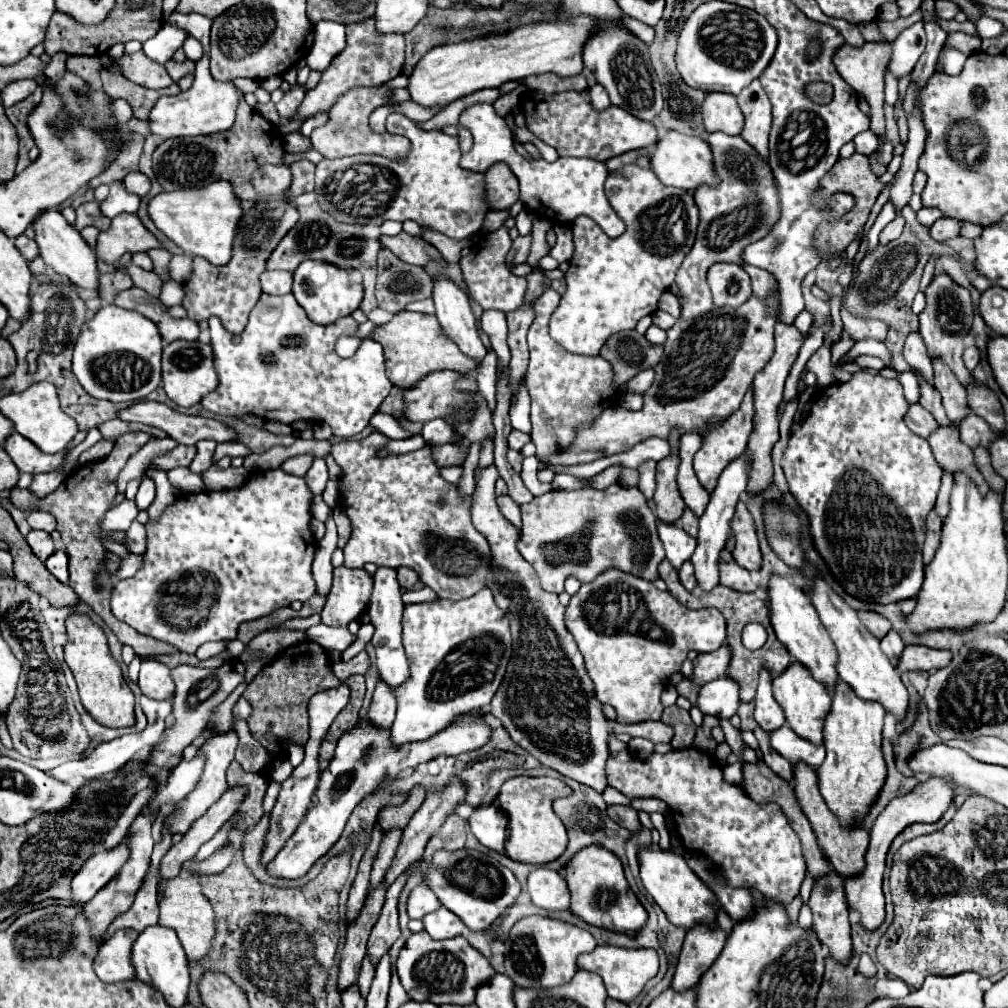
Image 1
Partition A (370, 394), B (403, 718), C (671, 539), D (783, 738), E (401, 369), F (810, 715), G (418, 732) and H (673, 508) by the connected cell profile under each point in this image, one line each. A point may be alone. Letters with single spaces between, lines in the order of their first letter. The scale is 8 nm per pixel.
A
B G
C
D
E
F
H

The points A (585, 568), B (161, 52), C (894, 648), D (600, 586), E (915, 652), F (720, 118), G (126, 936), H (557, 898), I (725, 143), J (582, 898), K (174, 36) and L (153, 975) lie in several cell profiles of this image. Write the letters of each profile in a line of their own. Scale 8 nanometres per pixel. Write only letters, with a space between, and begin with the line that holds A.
A
B K
C
D
E
F
G
H
I
J
L

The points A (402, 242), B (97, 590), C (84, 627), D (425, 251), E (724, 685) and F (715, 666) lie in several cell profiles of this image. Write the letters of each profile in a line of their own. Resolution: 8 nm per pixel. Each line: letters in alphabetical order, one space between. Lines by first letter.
A D
B
C
E
F

